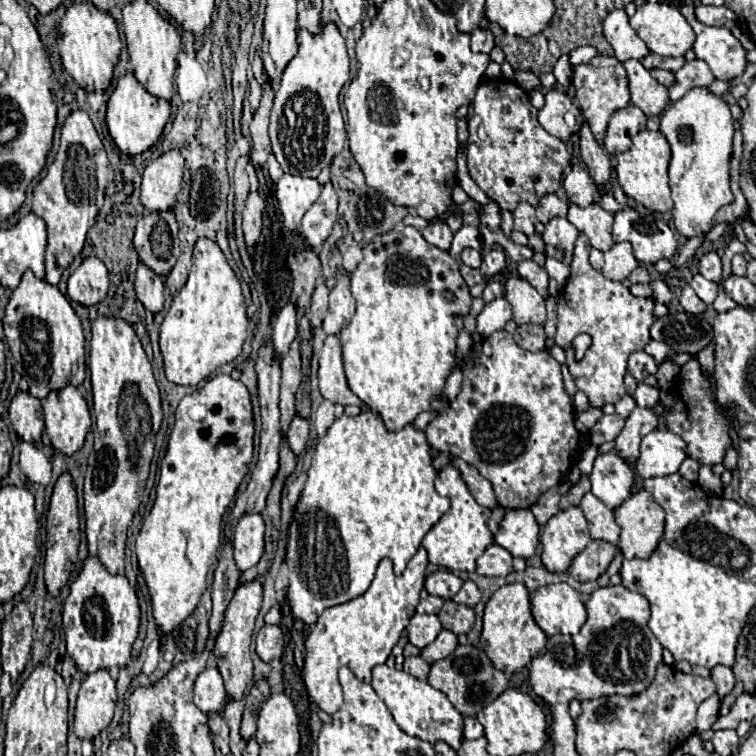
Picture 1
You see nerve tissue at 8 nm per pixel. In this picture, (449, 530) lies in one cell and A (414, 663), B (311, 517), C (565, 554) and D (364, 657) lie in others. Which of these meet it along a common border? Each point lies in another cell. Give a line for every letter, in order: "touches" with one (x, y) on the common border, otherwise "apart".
A: apart
B: touches (443, 514)
C: apart
D: touches (427, 552)

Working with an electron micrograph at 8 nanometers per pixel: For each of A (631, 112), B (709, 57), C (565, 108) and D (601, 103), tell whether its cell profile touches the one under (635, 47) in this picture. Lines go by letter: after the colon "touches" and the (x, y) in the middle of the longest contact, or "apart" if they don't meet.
A: apart
B: apart
C: apart
D: touches (617, 59)

